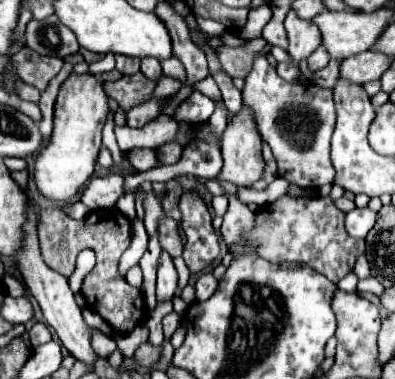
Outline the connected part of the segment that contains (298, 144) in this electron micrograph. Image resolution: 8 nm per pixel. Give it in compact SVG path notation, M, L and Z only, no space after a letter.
M258 55L246 77L242 99L244 107L254 115L258 133L274 153L280 177L304 189L318 189L324 183L334 183L336 171L330 163L330 137L334 133L336 107L330 89L318 87L310 79L298 83L284 81L270 61Z

